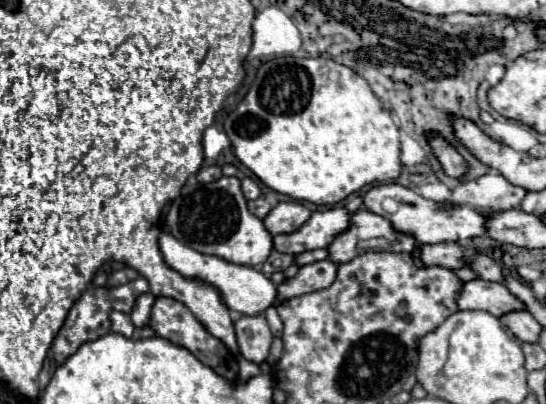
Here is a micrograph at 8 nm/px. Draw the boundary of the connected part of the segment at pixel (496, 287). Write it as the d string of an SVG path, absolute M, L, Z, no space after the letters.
M472 280L462 286L462 294L458 298L460 310L486 310L500 318L510 310L526 310L526 304L518 300L504 284Z

